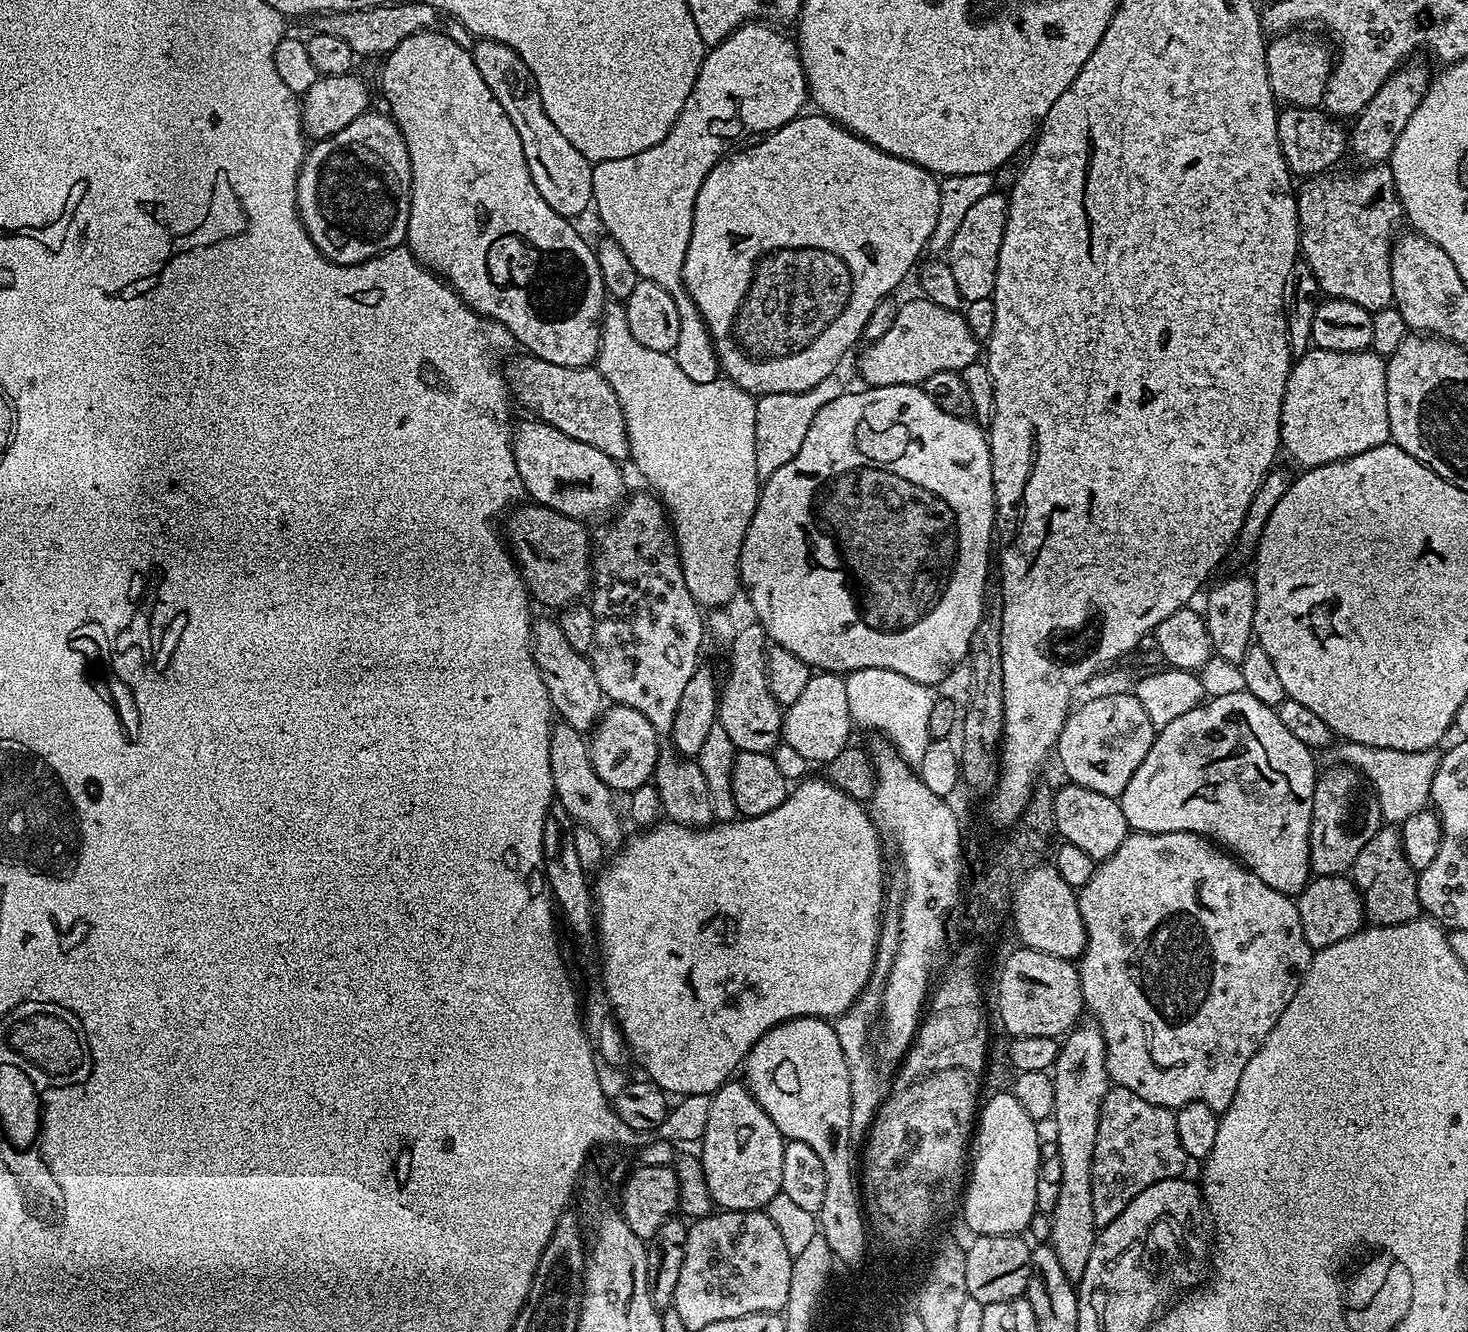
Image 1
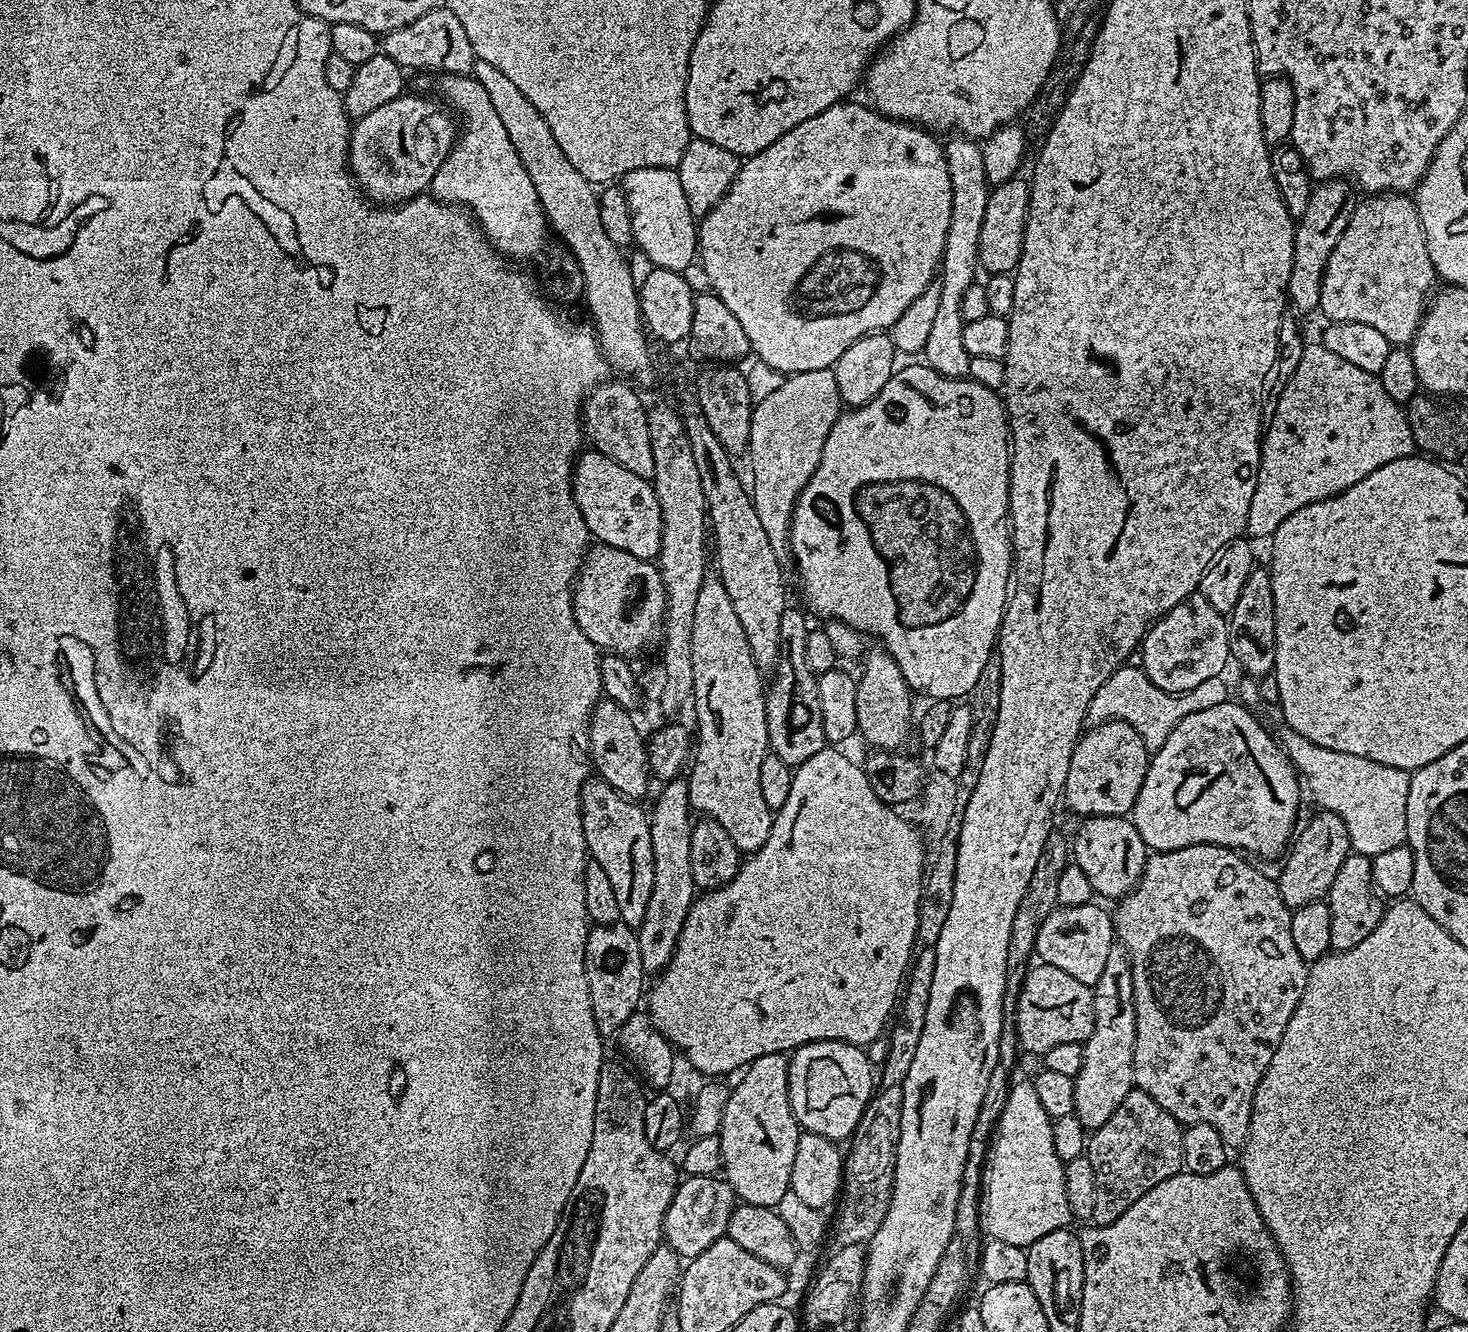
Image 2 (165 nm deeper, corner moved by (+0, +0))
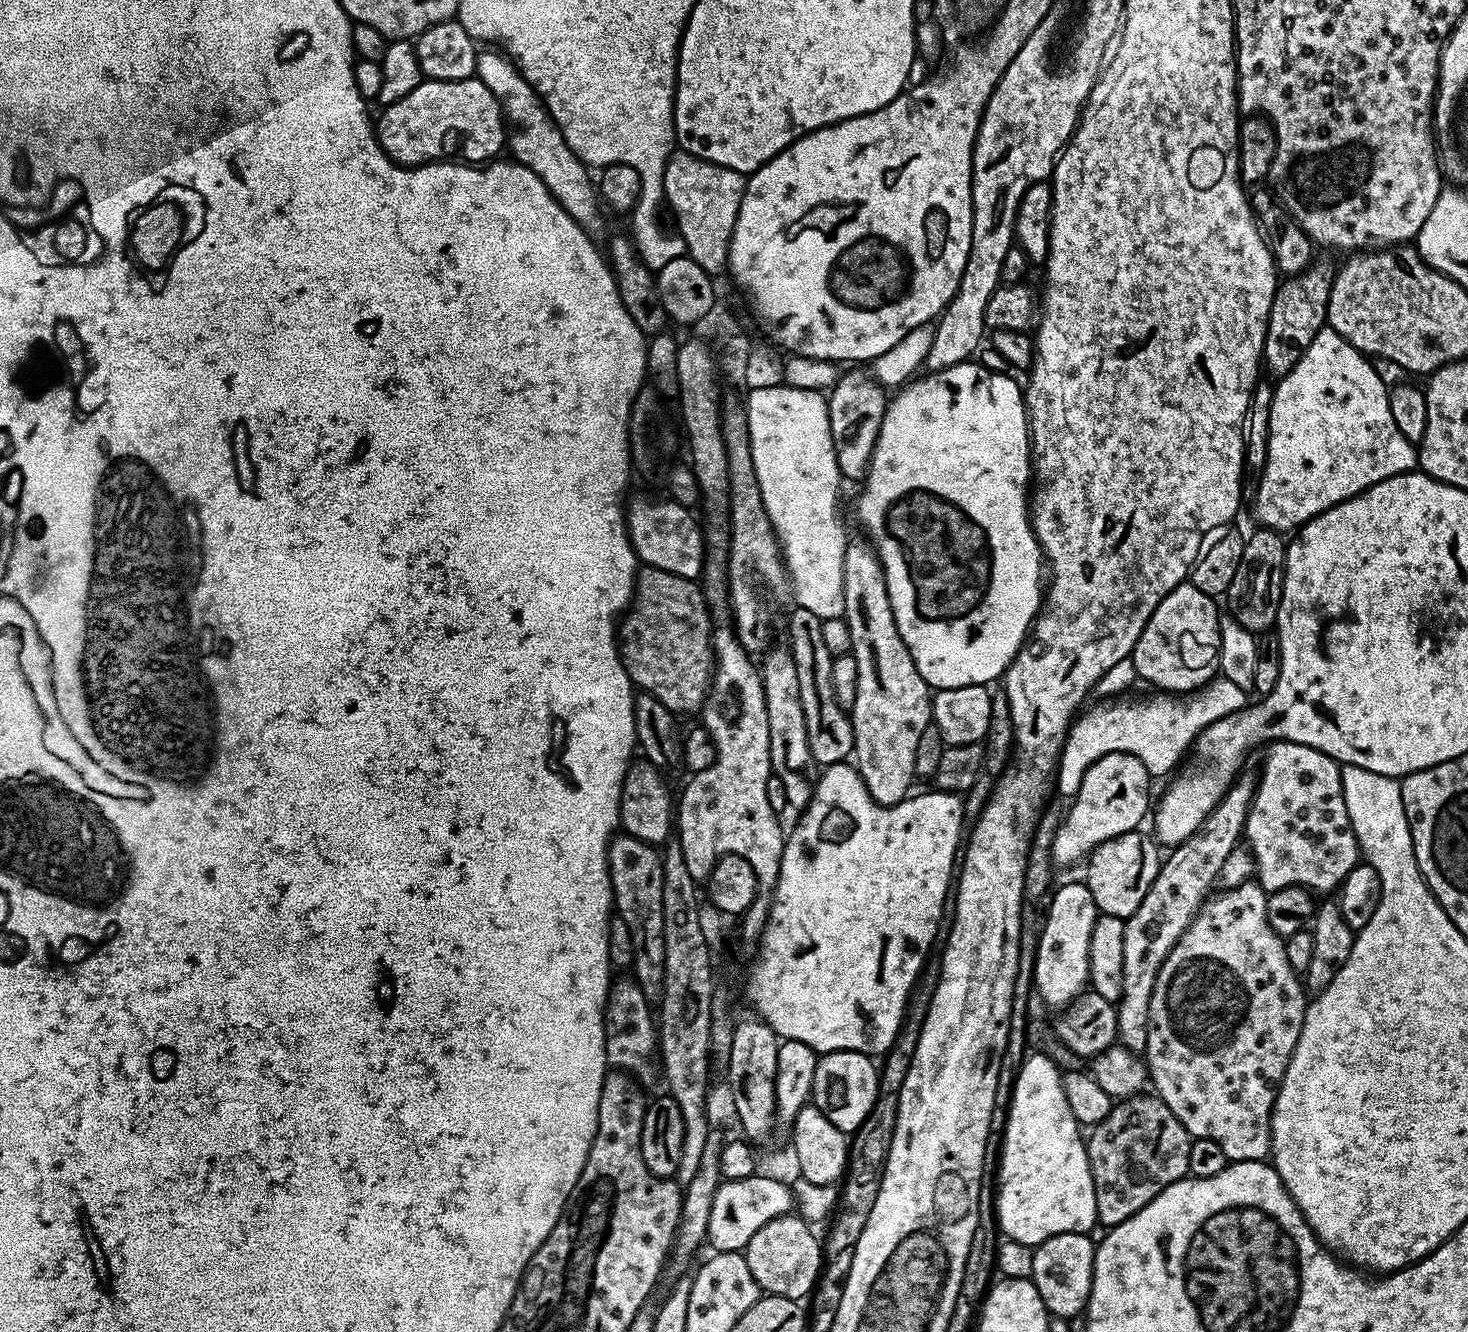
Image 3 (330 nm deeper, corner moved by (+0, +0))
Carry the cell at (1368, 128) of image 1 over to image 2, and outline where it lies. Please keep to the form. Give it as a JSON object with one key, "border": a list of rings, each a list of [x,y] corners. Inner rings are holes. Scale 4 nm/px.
{"border":[[[1347,179],[1319,181],[1310,194],[1310,203],[1306,206],[1306,214],[1302,214],[1302,218],[1295,221],[1294,258],[1292,259],[1286,296],[1291,307],[1293,304],[1297,308],[1297,310],[1295,309],[1297,313],[1315,313],[1320,307],[1324,267],[1330,254],[1334,254],[1334,246],[1338,246],[1338,238],[1342,238],[1352,217],[1352,212],[1357,206],[1357,201],[1352,200],[1352,192],[1354,193],[1353,185]]]}

